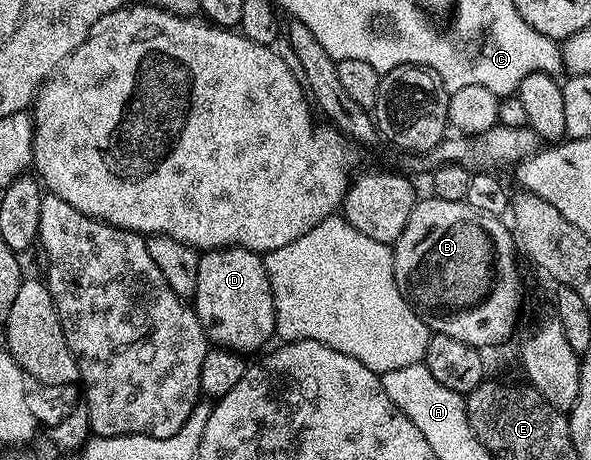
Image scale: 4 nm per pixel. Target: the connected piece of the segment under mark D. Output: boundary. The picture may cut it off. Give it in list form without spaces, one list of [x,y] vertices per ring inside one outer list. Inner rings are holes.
[[[230,245],[228,249],[210,249],[201,253],[199,271],[195,283],[195,295],[191,299],[199,323],[206,337],[214,346],[231,349],[242,355],[249,355],[252,349],[264,350],[269,340],[274,340],[277,332],[275,323],[275,303],[271,295],[271,283],[265,270],[262,254],[243,249],[240,245]]]

